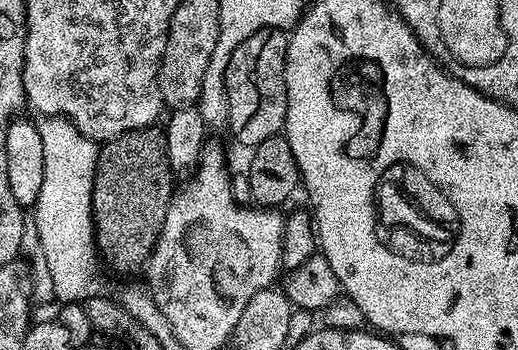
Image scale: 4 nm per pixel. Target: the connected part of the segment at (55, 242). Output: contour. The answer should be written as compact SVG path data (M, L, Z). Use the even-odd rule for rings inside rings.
M50 114L39 119L40 135L42 136L42 154L46 163L46 169L42 176L42 192L38 192L38 200L34 207L36 213L36 238L40 241L40 254L44 257L44 266L48 269L48 278L52 281L52 294L60 302L84 303L87 298L98 297L105 293L104 278L100 275L102 271L102 259L96 249L96 229L92 227L92 189L94 188L94 176L96 175L96 155L98 146L93 139L87 138L68 118L59 118L56 114Z

